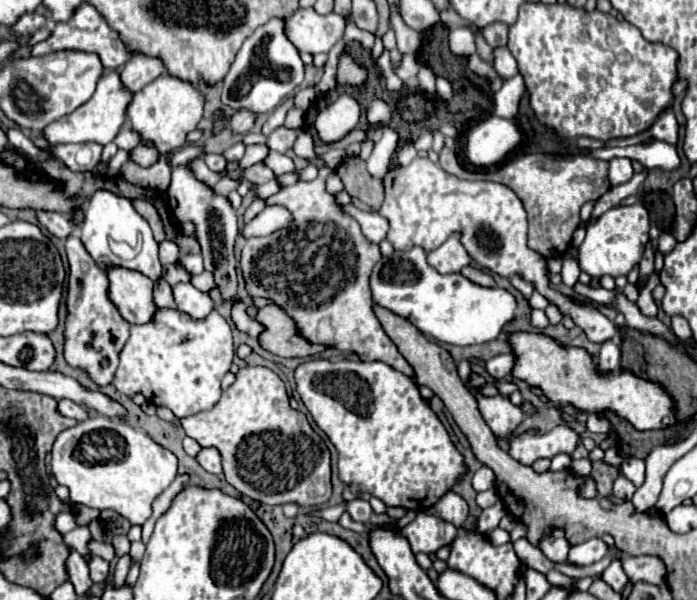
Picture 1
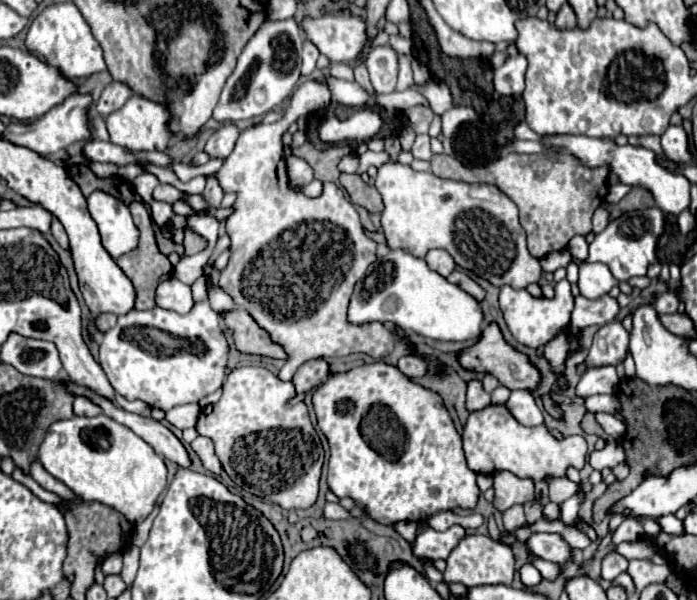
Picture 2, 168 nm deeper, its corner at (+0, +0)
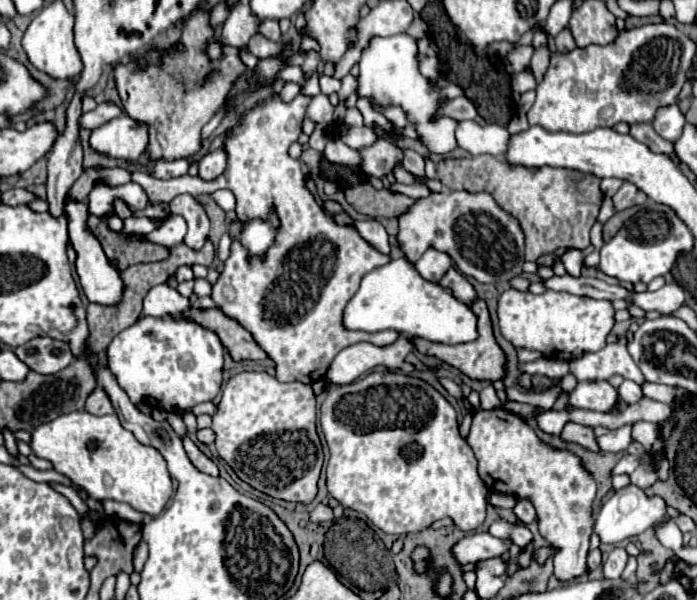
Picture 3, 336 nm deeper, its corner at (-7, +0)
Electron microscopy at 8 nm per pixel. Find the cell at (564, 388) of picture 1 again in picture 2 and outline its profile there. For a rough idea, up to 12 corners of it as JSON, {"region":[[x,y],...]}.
{"region":[[497,324],[459,356],[463,368],[493,374],[509,390],[535,390],[541,372]]}

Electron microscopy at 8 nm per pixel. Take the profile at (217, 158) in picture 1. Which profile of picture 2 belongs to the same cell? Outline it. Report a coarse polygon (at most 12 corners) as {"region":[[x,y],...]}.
{"region":[[217,174],[207,176],[203,196],[209,206],[221,204],[223,190],[217,186]]}

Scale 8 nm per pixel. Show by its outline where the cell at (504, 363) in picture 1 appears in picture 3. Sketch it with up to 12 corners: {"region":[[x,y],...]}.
{"region":[[492,384],[480,392],[480,408],[500,408]]}

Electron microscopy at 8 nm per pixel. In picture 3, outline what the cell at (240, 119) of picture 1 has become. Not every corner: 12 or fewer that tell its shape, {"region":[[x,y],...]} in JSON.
{"region":[[220,148],[198,160],[202,180],[218,178],[226,168],[226,152]]}

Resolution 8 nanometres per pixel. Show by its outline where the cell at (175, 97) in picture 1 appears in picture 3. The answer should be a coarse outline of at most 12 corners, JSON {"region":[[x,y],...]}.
{"region":[[128,114],[90,132],[90,148],[116,160],[144,154],[148,128]]}

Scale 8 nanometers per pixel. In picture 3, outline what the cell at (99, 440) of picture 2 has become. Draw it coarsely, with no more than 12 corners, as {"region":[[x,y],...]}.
{"region":[[70,412],[30,448],[90,498],[158,516],[162,454],[116,414]]}

